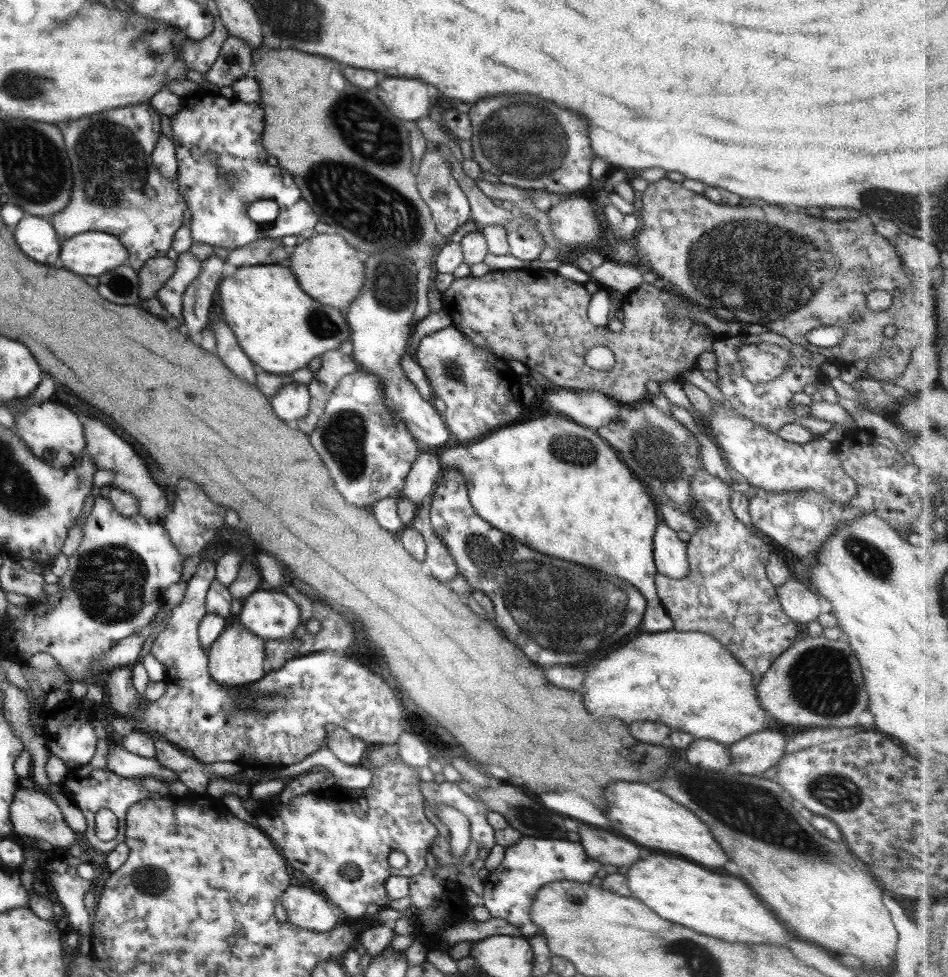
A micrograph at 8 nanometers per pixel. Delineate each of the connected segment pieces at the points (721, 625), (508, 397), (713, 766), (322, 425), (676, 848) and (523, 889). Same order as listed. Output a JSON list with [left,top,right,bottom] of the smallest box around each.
[[655,465,797,686],[413,324,525,442],[685,740,730,772],[308,368,419,507],[605,782,727,870],[481,836,602,938]]

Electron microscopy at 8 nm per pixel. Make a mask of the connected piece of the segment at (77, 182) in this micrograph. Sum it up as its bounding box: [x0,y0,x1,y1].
[47,103,186,273]

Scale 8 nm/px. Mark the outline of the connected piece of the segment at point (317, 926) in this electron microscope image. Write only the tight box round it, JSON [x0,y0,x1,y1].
[281,884,337,933]

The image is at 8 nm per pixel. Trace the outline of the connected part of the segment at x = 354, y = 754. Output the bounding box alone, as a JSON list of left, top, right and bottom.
[324,726,369,765]

